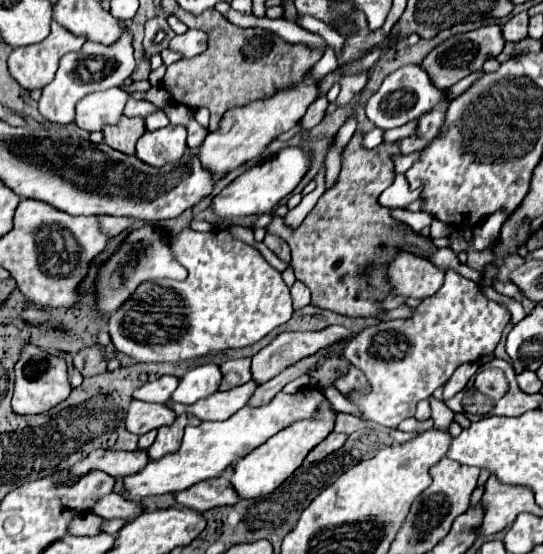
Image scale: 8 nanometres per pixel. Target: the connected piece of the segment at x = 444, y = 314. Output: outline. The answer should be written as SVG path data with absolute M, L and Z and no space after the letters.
M448 268L442 290L438 290L434 298L420 302L410 318L364 328L346 344L344 358L360 368L372 384L370 394L356 394L350 402L354 402L368 420L396 428L402 420L414 416L416 404L444 386L460 364L494 352L508 322L510 310L504 304L486 298L472 280Z

